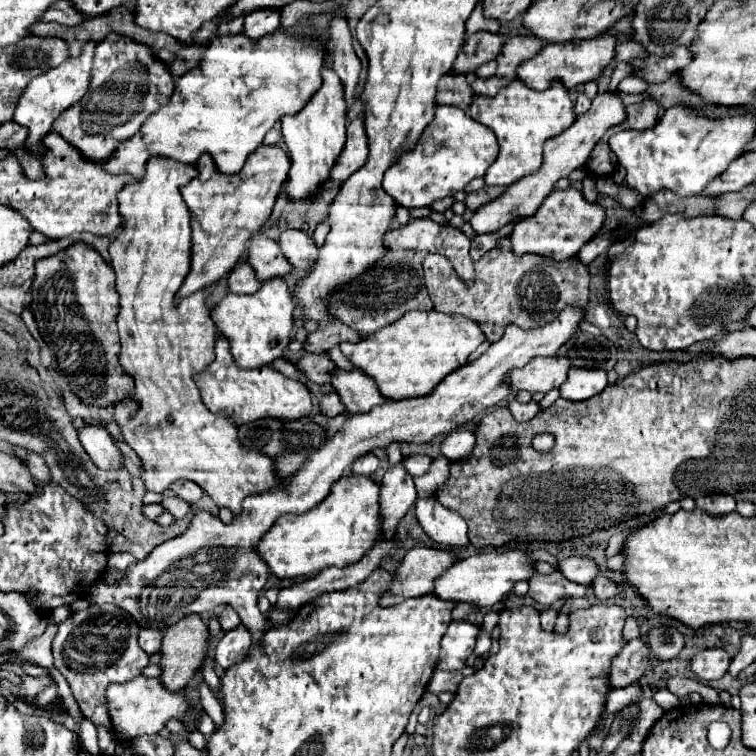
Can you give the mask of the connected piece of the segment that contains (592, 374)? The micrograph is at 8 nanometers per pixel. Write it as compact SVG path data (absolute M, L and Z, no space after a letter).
M571 368L569 378L559 386L561 396L573 402L587 400L607 386L607 372L595 368Z

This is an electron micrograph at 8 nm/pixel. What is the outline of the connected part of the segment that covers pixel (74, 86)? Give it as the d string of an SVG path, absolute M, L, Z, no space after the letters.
M87 46L87 52L83 52L79 58L69 58L61 66L57 66L53 70L47 70L45 74L39 74L37 78L33 78L33 82L29 82L29 86L25 88L25 94L17 102L15 116L13 116L13 120L17 124L29 128L29 138L25 142L27 150L37 152L39 144L45 138L45 134L49 134L51 124L55 122L55 118L67 106L73 106L75 102L79 102L87 94L89 84L91 84L93 58L95 58L95 50L93 50L93 46Z

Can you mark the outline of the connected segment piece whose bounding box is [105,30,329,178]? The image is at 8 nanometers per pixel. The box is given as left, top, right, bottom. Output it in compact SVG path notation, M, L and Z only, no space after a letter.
M275 30L273 34L267 34L259 40L251 40L245 34L215 36L209 40L209 48L205 54L201 54L199 64L177 80L169 104L149 116L139 136L131 136L121 142L117 154L113 154L113 158L109 158L105 166L109 166L109 170L115 170L115 174L127 172L133 178L141 178L141 174L145 172L145 162L151 156L165 156L179 162L195 164L201 154L209 152L221 172L237 172L245 164L247 156L263 144L265 134L283 116L297 114L321 88L321 70L327 56L327 42L317 30L305 30L303 34Z

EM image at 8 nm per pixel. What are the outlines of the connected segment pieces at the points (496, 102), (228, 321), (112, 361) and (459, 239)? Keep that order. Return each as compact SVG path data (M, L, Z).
M513 80L495 96L475 96L469 106L469 114L483 126L491 128L499 140L499 156L485 174L487 186L511 186L517 180L541 170L543 144L565 132L575 122L569 90L561 82L551 82L547 90L537 92L521 80Z
M273 278L263 282L263 288L255 294L239 296L227 294L211 312L219 332L229 338L231 354L241 368L261 368L273 364L273 360L281 358L293 328L293 296L287 292L287 284L283 278Z
M77 242L53 256L37 260L31 310L43 342L53 354L51 368L67 376L69 386L85 404L103 408L119 402L125 394L133 394L133 380L129 380L117 362L115 274L95 248Z
M415 218L407 226L389 230L389 234L385 234L385 244L389 246L389 254L387 258L381 258L377 266L373 266L375 270L369 270L369 274L359 278L359 282L353 286L345 286L341 294L333 294L333 316L357 330L361 336L377 332L379 328L399 320L409 310L433 308L423 282L423 260L427 254L441 252L451 260L453 268L461 276L471 278L473 272L473 262L469 256L471 240L459 228L441 226L429 218Z

